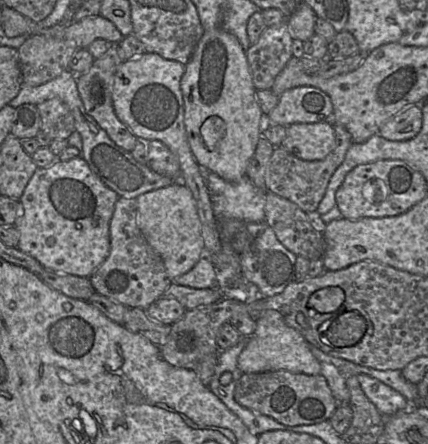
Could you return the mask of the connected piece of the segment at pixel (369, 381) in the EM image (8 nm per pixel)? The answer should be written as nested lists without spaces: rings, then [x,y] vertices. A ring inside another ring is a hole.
[[[366,374],[357,376],[366,397],[385,416],[409,408],[409,402],[398,391]]]

